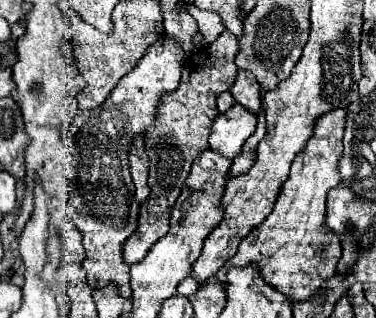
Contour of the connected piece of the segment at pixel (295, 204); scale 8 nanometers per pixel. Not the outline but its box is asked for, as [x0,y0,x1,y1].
[215,109,345,299]

